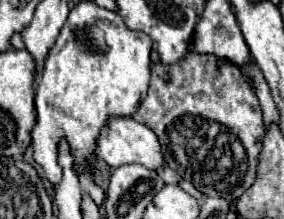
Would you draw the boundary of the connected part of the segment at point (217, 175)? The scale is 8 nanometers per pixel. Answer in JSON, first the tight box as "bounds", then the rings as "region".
{"bounds":[134,52,266,202],"region":[[[188,52],[184,60],[170,66],[152,64],[150,90],[134,114],[134,120],[142,122],[158,136],[168,166],[184,180],[192,182],[202,194],[234,202],[254,184],[266,128],[258,98],[254,92],[250,92],[250,86],[234,64],[196,52]]]}

